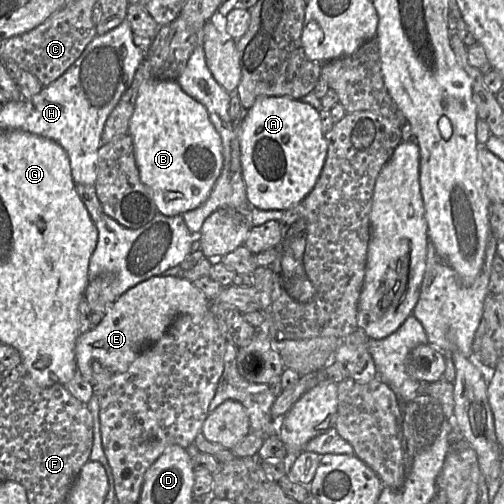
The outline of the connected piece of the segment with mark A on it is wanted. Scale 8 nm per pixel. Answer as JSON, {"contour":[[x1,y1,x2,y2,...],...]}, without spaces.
{"contour":[[287,96,259,97,241,122,241,167,250,207,286,211,299,204,315,187,327,149,317,109]]}

